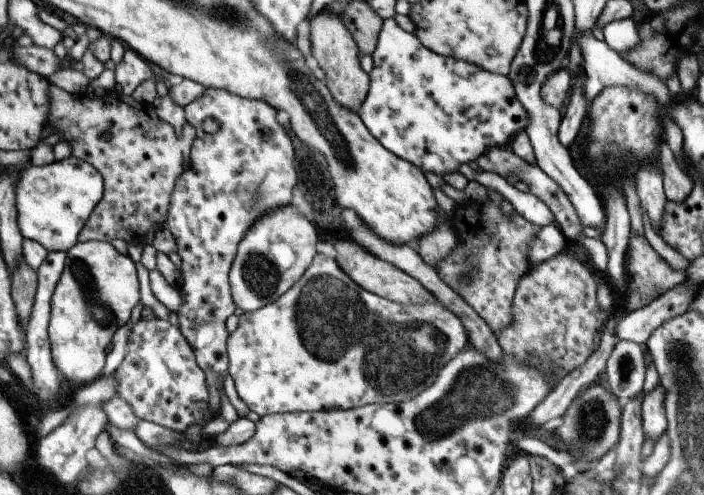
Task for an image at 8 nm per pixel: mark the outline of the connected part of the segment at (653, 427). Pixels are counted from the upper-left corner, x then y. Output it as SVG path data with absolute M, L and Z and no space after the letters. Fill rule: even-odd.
M659 382L649 392L644 394L642 398L641 422L642 431L644 432L644 438L651 438L654 442L659 438L661 433L666 430L666 412L664 409L664 392Z

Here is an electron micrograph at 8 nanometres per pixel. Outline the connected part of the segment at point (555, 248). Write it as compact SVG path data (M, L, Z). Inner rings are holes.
M547 225L540 227L527 251L530 268L562 252L566 244L567 239L557 226Z

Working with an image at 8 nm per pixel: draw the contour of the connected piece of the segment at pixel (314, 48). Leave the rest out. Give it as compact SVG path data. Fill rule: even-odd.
M321 8L309 19L310 53L325 74L326 87L337 104L351 109L361 104L368 91L368 74L358 63L357 45L338 14Z

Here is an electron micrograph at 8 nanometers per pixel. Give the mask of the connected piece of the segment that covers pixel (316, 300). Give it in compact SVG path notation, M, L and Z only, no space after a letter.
M316 253L307 270L303 272L287 292L284 292L277 300L271 301L257 310L242 313L238 316L237 327L228 334L226 340L227 374L232 378L239 400L242 400L246 408L255 412L259 417L288 412L315 412L336 408L350 409L368 404L398 403L415 398L435 382L437 372L451 358L467 347L469 347L468 338L459 317L456 317L437 300L435 303L425 303L424 305L406 305L384 299L355 284L344 273L344 270L339 268L334 258L327 257L322 253Z

